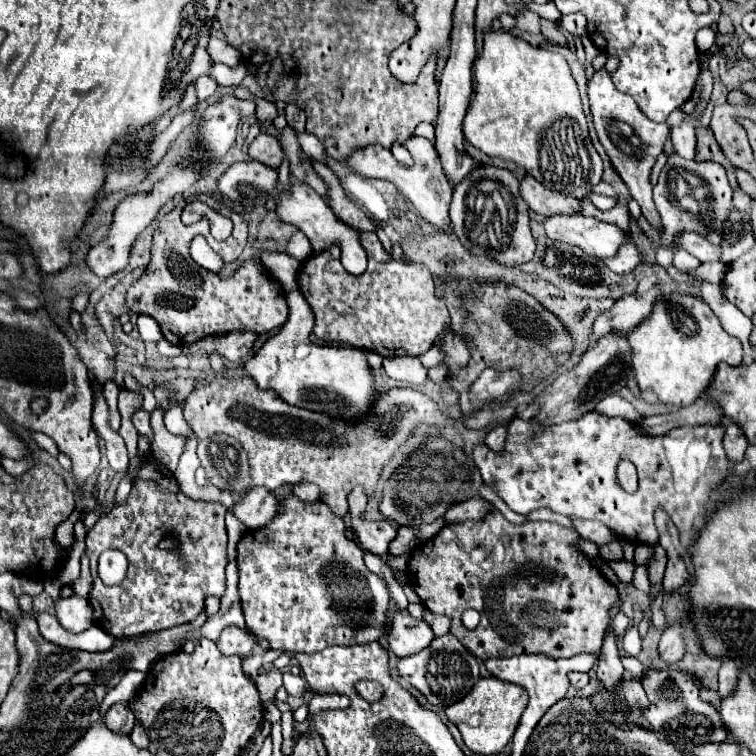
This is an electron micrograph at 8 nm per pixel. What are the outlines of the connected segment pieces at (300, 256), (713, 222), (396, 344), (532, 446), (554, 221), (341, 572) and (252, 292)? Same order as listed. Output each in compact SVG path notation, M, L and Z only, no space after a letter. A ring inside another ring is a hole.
M297 230L297 232L289 238L289 242L287 242L287 246L285 246L285 254L301 262L301 260L305 260L305 258L309 256L309 252L311 252L311 244L309 244L309 240L305 238L303 232Z
M671 154L667 158L667 164L661 170L659 182L653 190L653 200L657 206L657 212L661 216L661 224L665 228L663 232L663 244L667 244L667 240L671 240L671 236L675 236L677 232L697 232L703 234L705 238L709 238L711 244L721 246L721 228L723 228L723 220L729 218L729 210L733 208L733 190L729 186L727 180L727 172L721 164L717 162L697 162L697 160L685 160L677 154ZM697 172L697 176L695 176ZM701 172L719 172L717 176L707 176L711 178L711 202L699 202L695 200L693 188L683 180L683 178L703 178ZM687 206L687 208L683 208Z
M363 232L361 242L365 246L369 266L363 274L353 276L341 264L339 244L331 244L321 252L313 252L299 270L297 286L315 314L315 336L327 342L347 342L353 348L365 348L377 352L383 358L391 356L421 356L433 346L433 340L451 324L449 312L441 298L435 296L435 284L429 268L419 262L399 262L387 252L375 232Z
M597 412L585 414L581 420L565 422L553 428L541 428L527 420L513 418L509 424L509 434L505 442L505 452L495 454L487 446L477 446L473 452L473 460L483 476L483 480L497 492L505 504L517 514L529 514L537 508L549 508L563 516L587 518L603 522L621 540L635 544L657 544L659 534L653 522L653 512L657 506L665 508L679 528L679 532L691 530L693 524L705 514L705 502L709 502L711 490L725 478L721 476L721 438L725 434L725 426L697 426L697 428L677 428L665 436L651 438L645 436L635 424L623 418L607 418ZM619 460L631 460L639 474L639 488L635 494L625 492L617 480L617 464Z
M551 216L545 220L545 232L551 240L579 246L591 258L613 258L631 236L615 224L599 222L585 216Z
M289 496L281 512L265 528L247 530L237 542L239 596L245 614L245 626L257 638L269 642L271 650L317 654L329 646L369 644L389 632L389 592L383 580L367 570L363 550L345 534L343 518L335 516L323 502L303 504Z
M185 204L175 206L171 212L167 212L165 216L161 216L159 226L153 234L153 244L151 244L151 262L145 268L143 276L133 282L125 294L125 304L129 308L129 312L135 314L147 314L153 316L163 332L163 338L175 346L185 346L185 344L193 344L201 338L207 336L215 336L215 334L229 334L233 330L251 330L255 334L265 334L273 328L283 326L283 322L287 320L287 302L285 302L285 292L281 288L281 284L267 272L263 270L259 264L255 262L247 262L243 264L229 280L219 278L217 274L201 268L189 254L189 244L197 234L205 234L207 242L213 248L217 246L217 240L211 236L209 228L203 222L191 224L191 226L183 226L179 216Z

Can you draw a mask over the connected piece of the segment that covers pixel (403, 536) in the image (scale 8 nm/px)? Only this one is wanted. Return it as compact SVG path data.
M399 528L397 538L389 544L391 554L407 554L417 546L417 536L413 528Z

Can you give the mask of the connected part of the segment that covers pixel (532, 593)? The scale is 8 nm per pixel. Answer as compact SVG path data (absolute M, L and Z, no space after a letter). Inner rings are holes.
M491 508L485 518L447 524L431 540L419 544L411 552L405 574L421 604L437 616L451 618L449 632L479 660L537 652L553 658L571 658L575 654L597 656L609 624L609 608L617 600L617 590L577 546L577 540L579 534L573 528L555 522L511 524L497 508ZM467 608L475 608L481 614L475 630L467 630L461 624L461 614Z

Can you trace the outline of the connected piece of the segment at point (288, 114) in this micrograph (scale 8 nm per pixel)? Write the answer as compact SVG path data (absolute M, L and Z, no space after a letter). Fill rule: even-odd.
M287 104L285 106L285 118L287 118L287 124L295 128L295 132L305 130L305 114L303 114L301 108L297 108L293 104Z

